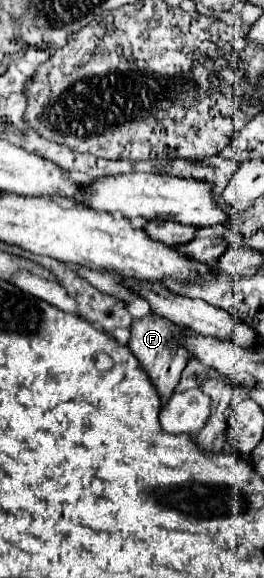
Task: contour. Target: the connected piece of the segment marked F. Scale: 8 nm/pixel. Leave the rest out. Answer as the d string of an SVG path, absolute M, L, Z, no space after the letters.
M147 315L143 319L133 319L133 325L131 325L131 337L129 337L127 347L139 359L139 363L147 371L149 379L153 381L153 385L155 385L159 397L161 397L161 405L165 405L169 401L169 397L173 395L173 389L179 383L179 375L185 369L187 359L189 359L189 353L181 345L177 345L175 335L179 333L179 329L181 327L177 327L171 321L167 321L163 317L157 317L157 315Z

